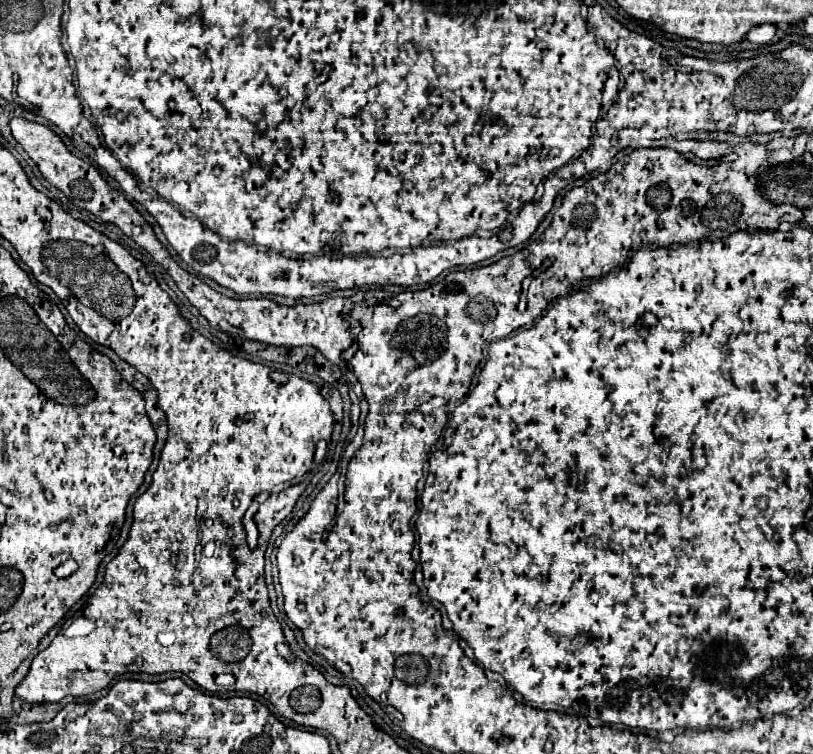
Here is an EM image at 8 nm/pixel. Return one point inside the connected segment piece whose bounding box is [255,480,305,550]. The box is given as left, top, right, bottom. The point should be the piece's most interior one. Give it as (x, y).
(279, 504)

